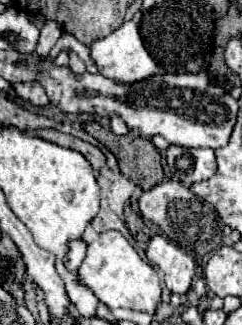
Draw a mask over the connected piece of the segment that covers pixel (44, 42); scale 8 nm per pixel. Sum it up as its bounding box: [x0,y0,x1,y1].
[35,21,61,59]

